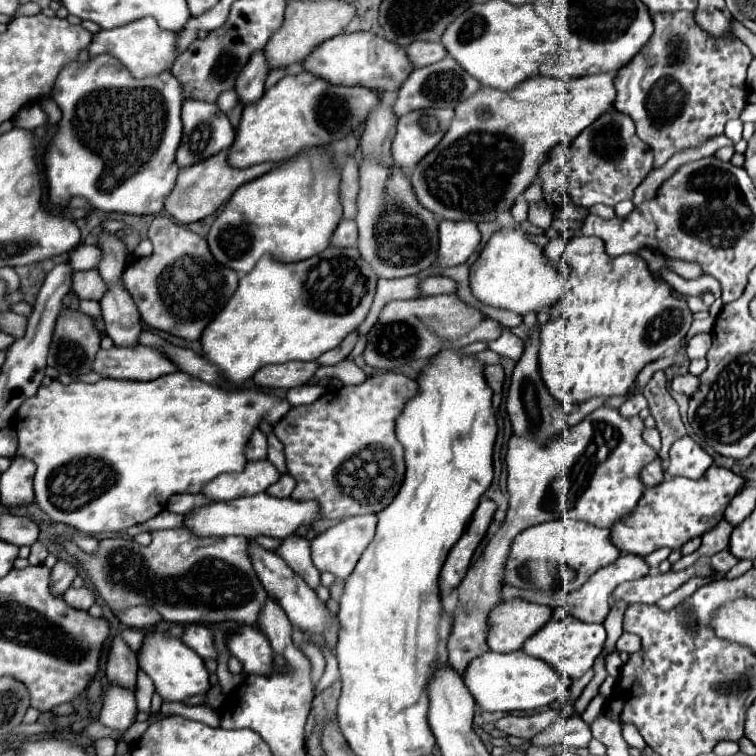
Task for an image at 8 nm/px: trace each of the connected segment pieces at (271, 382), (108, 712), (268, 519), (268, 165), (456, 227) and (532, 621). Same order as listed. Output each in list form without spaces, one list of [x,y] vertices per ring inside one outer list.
[[[292,360],[286,364],[270,364],[262,366],[254,374],[254,382],[258,386],[268,386],[268,388],[294,388],[306,384],[318,370],[318,362],[302,362],[302,360]]]
[[[108,686],[102,696],[102,712],[100,724],[124,734],[136,720],[136,702],[130,690],[122,690],[118,686]]]
[[[256,494],[250,498],[236,498],[228,502],[214,502],[210,506],[202,506],[186,514],[186,528],[198,536],[272,536],[272,538],[286,538],[296,534],[300,526],[312,526],[314,520],[320,516],[318,502],[300,502],[294,498],[274,498],[268,494]]]
[[[226,150],[224,152],[218,152],[218,154],[210,156],[210,158],[206,158],[204,162],[198,162],[194,166],[186,166],[186,168],[180,168],[176,188],[164,200],[164,212],[174,222],[178,222],[178,224],[198,222],[198,220],[214,214],[232,196],[232,192],[240,184],[258,178],[260,174],[272,170],[274,166],[276,166],[274,162],[264,162],[264,164],[258,164],[258,166],[250,166],[250,168],[238,170],[238,168],[230,168],[226,164]]]
[[[440,222],[440,250],[436,266],[464,264],[480,244],[480,230],[474,222]]]
[[[502,602],[488,616],[488,646],[494,652],[516,652],[526,638],[544,628],[552,618],[552,608],[530,602]]]

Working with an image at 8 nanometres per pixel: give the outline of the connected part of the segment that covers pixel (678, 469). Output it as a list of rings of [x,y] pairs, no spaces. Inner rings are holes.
[[[690,436],[676,440],[670,446],[670,462],[664,470],[666,476],[686,476],[686,478],[700,478],[712,464],[712,456],[704,452]]]

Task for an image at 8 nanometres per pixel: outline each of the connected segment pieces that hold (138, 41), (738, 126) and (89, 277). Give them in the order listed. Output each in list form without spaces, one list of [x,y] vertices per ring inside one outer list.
[[[148,16],[120,28],[100,30],[98,34],[94,34],[92,44],[88,46],[88,54],[90,58],[96,58],[100,54],[110,54],[116,60],[120,60],[122,66],[128,68],[128,72],[134,78],[146,78],[146,76],[160,74],[174,64],[174,40],[176,40],[176,32],[160,30],[156,20]]]
[[[730,120],[726,124],[726,132],[724,132],[732,142],[740,142],[742,140],[742,120]]]
[[[96,270],[74,272],[72,288],[78,294],[78,298],[88,298],[88,300],[100,300],[102,292],[106,292],[106,284],[102,282],[102,278]]]

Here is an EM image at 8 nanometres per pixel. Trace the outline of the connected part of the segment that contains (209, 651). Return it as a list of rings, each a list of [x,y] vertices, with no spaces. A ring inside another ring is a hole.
[[[196,624],[196,628],[184,626],[184,634],[180,638],[186,646],[190,646],[194,652],[198,652],[204,660],[206,658],[216,658],[216,650],[214,650],[214,642],[212,642],[212,632],[202,626]]]

